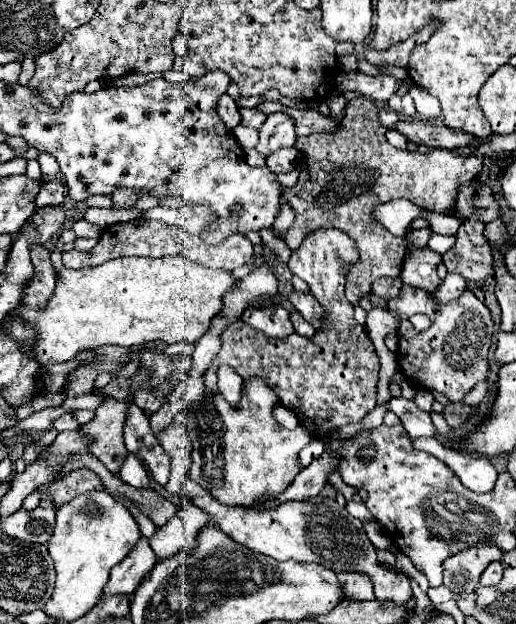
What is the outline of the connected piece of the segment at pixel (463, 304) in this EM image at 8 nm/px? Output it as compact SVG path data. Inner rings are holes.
M407 285L401 287L395 299L387 301L387 309L399 317L399 349L395 357L401 373L409 381L425 389L435 389L443 393L451 401L451 405L447 405L443 411L443 417L449 427L465 425L471 419L473 407L463 405L461 399L473 389L477 381L485 381L489 373L487 351L491 347L493 337L493 319L489 309L469 289L459 299L447 305L437 305L431 301L427 291L419 291L417 287ZM415 313L429 315L433 325L427 331L417 333L409 321L409 317Z

